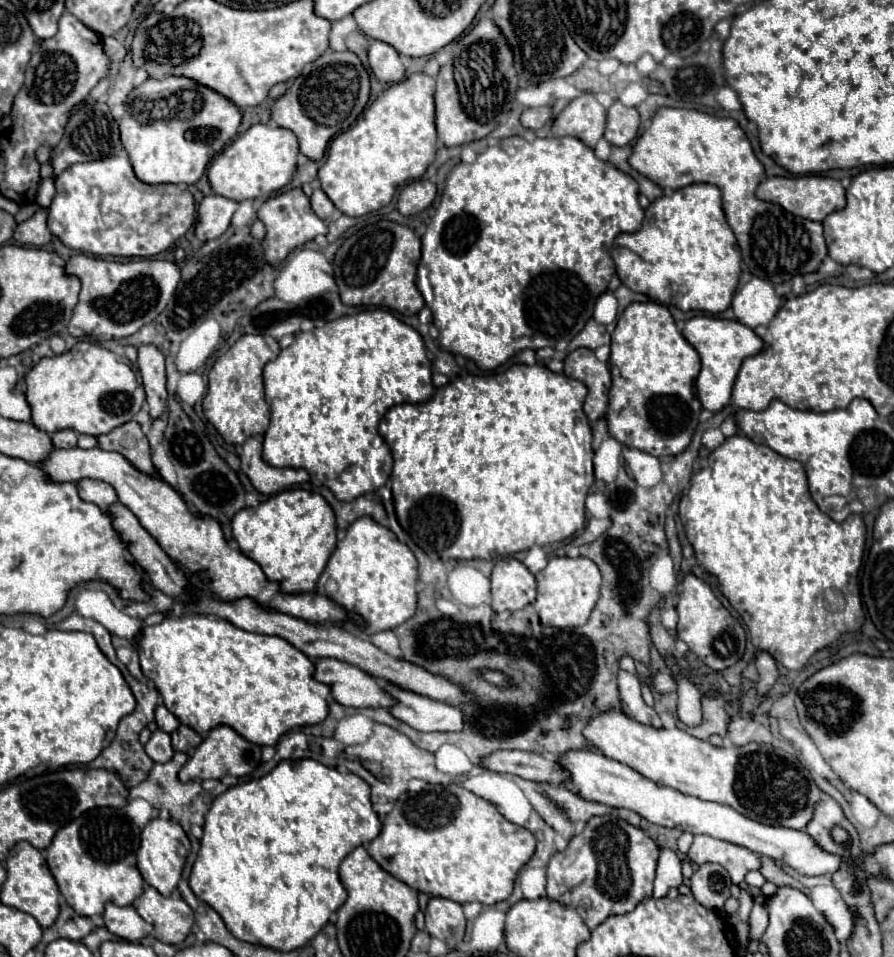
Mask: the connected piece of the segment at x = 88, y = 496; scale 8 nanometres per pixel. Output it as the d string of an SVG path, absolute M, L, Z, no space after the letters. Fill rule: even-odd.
M80 480L76 486L80 490L82 500L92 502L92 504L100 506L102 510L108 510L118 500L116 490L102 480Z

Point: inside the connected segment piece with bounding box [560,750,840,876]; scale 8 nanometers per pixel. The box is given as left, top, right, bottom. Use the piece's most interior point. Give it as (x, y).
(598, 778)

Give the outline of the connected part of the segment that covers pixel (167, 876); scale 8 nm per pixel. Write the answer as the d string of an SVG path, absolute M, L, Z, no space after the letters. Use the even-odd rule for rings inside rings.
M154 818L142 828L140 848L136 852L136 864L138 864L140 874L144 876L144 880L150 886L154 886L162 896L170 896L170 892L178 886L182 866L184 866L188 852L190 852L190 840L188 840L186 832L182 830L182 826L176 822L170 822L170 820Z

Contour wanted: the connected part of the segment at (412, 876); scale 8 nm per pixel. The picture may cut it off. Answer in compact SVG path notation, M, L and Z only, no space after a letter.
M454 784L422 790L416 794L402 794L392 812L384 818L382 832L368 844L368 854L394 878L406 882L416 892L428 896L442 896L458 904L482 902L496 904L512 894L518 870L532 858L536 838L522 826L508 822L494 804Z

